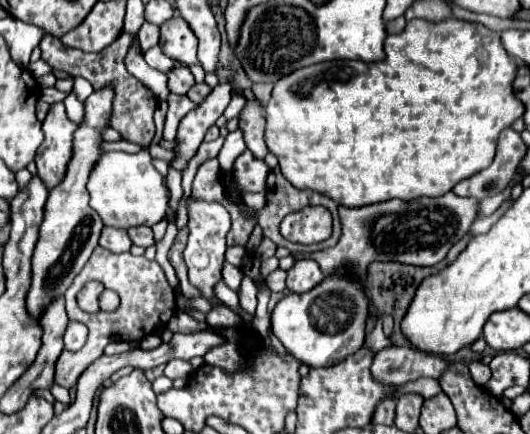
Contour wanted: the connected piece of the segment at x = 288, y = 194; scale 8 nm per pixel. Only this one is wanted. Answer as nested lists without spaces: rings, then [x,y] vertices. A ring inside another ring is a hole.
[[[276,167],[276,169],[272,169],[270,171],[270,175],[268,175],[268,187],[266,187],[266,207],[264,209],[260,209],[256,215],[256,221],[258,221],[258,225],[264,229],[264,237],[268,237],[270,241],[274,241],[278,247],[286,247],[286,249],[290,249],[290,253],[298,253],[298,251],[304,251],[304,253],[312,253],[312,251],[320,251],[320,249],[326,249],[326,247],[332,247],[336,241],[338,241],[338,237],[340,237],[340,221],[338,221],[338,203],[336,201],[332,201],[328,195],[322,195],[322,193],[316,193],[316,191],[312,191],[312,189],[296,189],[290,181],[286,181],[286,177],[282,175],[282,171]],[[304,205],[324,205],[330,213],[332,213],[332,217],[334,217],[334,233],[332,233],[332,237],[330,239],[326,239],[324,243],[318,243],[318,245],[294,245],[294,243],[288,243],[280,233],[278,233],[278,223],[284,219],[284,215],[286,213],[290,213],[290,211],[298,211],[298,209],[302,209]]]

